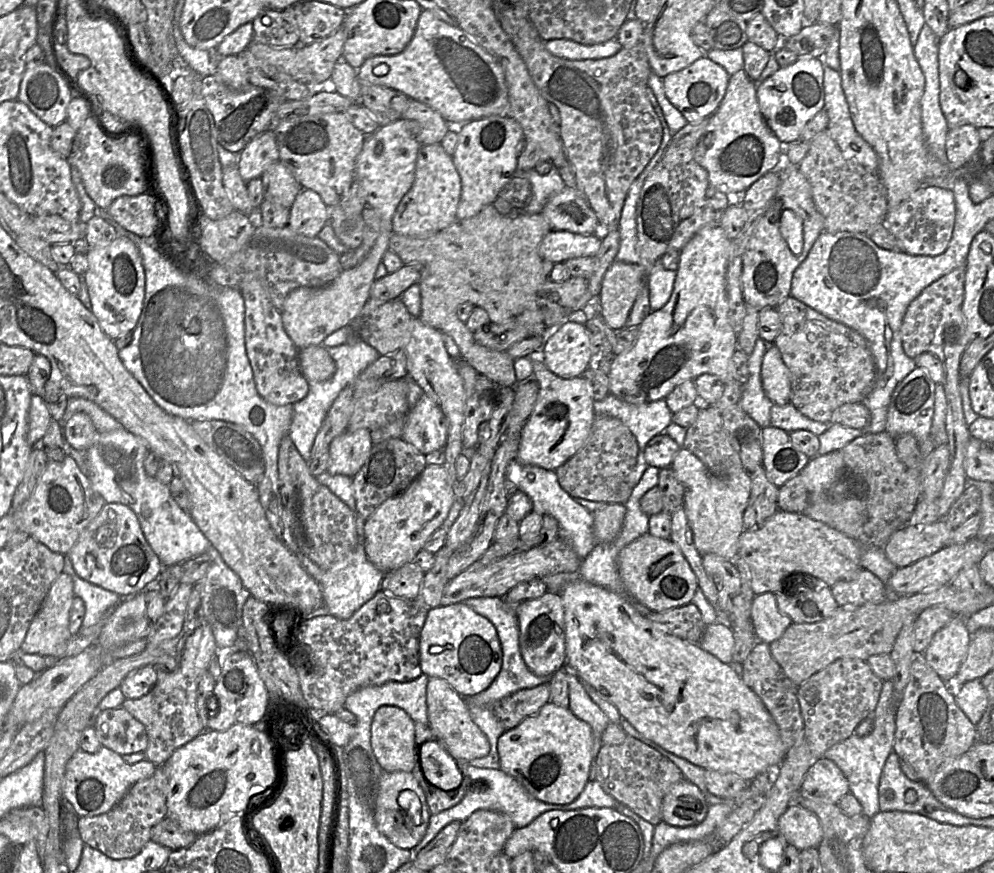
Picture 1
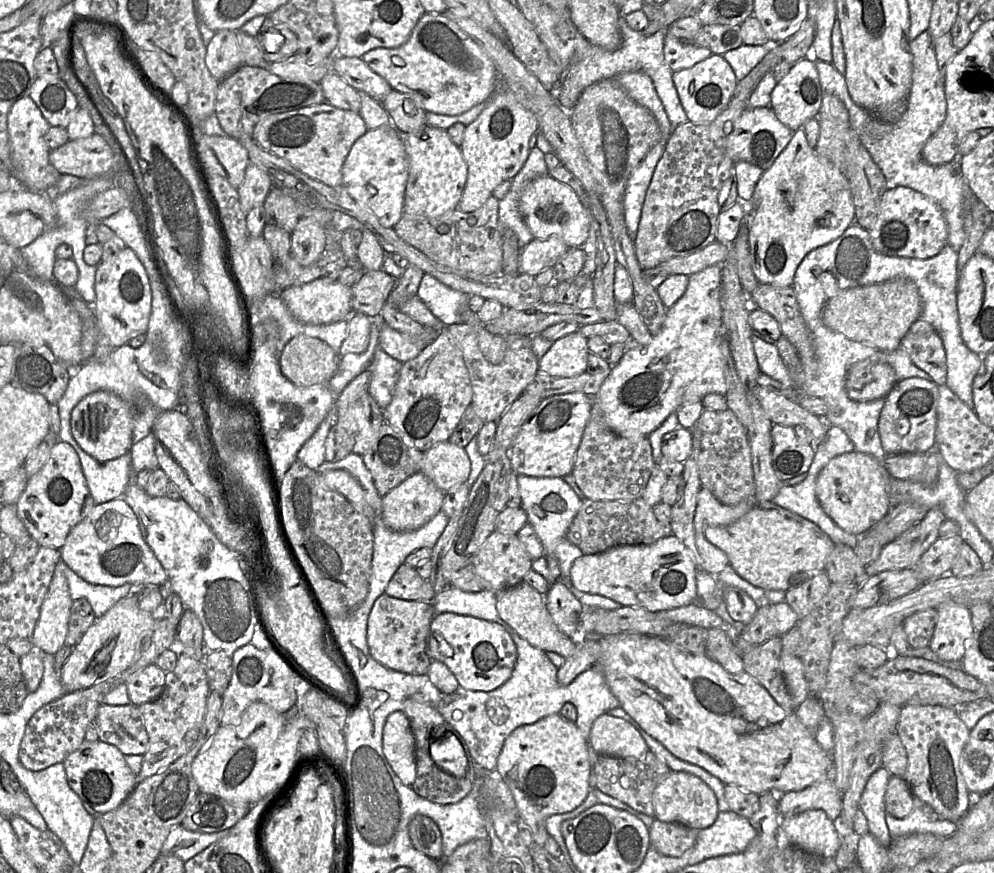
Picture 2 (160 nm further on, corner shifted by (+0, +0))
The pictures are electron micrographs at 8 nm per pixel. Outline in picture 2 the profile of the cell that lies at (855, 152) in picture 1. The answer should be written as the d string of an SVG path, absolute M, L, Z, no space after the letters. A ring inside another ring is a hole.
M929 30L922 32L914 40L910 41L910 49L913 56L913 74L912 85L907 99L907 106L901 117L897 121L883 121L872 115L865 109L854 103L849 94L845 77L831 64L820 60L815 61L815 66L818 71L819 81L822 88L822 98L824 94L831 94L838 97L845 105L849 113L849 121L853 130L857 133L861 143L871 156L874 163L882 171L887 188L896 188L898 186L909 187L918 191L930 199L932 199L941 210L948 227L948 245L958 252L964 242L964 209L965 200L971 194L970 186L965 177L961 173L956 161L942 164L931 165L924 161L921 151L930 138L935 133L941 124L944 122L947 114L947 102L944 92L944 77L942 77L933 48L933 41Z

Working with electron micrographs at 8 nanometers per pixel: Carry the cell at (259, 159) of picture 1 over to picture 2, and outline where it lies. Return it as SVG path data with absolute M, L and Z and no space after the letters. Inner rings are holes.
M249 163L244 180L238 188L242 211L247 215L253 208L263 206L272 187L273 183L269 175L253 163Z

